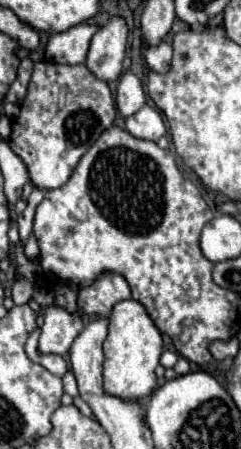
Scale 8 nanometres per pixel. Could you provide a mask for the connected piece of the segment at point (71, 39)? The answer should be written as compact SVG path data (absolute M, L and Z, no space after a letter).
M77 24L67 32L51 34L49 42L45 44L45 56L55 64L83 64L93 32L97 32L97 26Z

